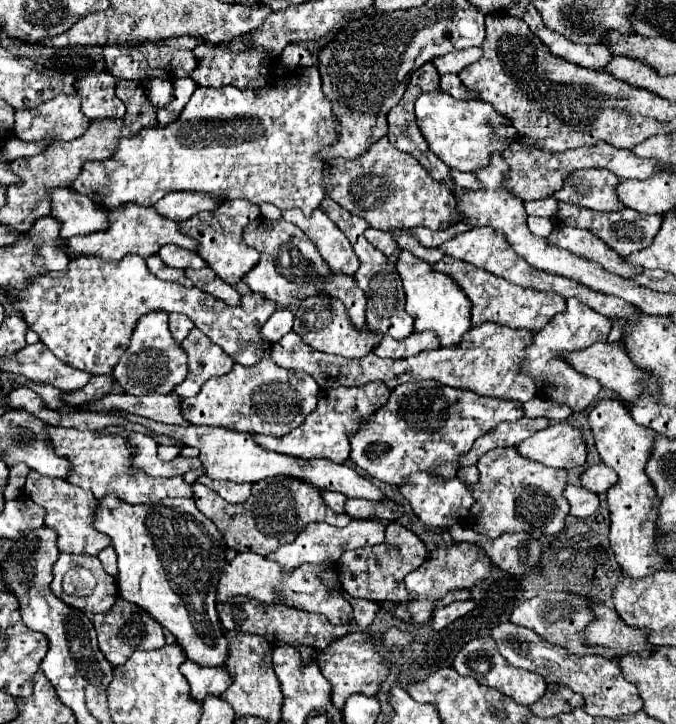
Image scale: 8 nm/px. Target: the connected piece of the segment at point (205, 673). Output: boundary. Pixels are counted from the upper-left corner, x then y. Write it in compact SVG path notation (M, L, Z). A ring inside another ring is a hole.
M190 660L180 666L180 672L190 684L190 696L202 702L206 696L220 696L230 686L230 674L224 668L202 668Z

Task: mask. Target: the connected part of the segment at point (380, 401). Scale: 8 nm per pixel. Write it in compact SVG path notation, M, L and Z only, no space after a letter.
M370 382L370 384L358 386L358 388L338 386L332 390L322 390L320 398L318 398L318 408L312 414L308 414L308 418L304 420L302 426L298 426L284 438L264 436L264 434L252 434L252 436L256 438L256 444L260 444L272 452L280 452L280 454L288 454L288 456L296 456L296 458L328 458L332 462L342 464L350 454L348 434L358 428L358 422L362 418L368 418L380 406L384 406L388 396L390 396L390 390L380 382Z

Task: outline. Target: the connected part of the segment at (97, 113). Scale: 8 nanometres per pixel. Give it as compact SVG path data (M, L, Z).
M108 72L88 74L76 82L76 92L82 98L82 114L90 120L124 118L126 106L116 96L116 78Z

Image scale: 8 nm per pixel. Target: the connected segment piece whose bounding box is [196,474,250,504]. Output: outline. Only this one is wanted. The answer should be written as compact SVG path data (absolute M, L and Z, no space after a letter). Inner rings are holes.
M206 474L200 476L196 482L208 486L210 490L214 490L218 496L228 500L230 504L244 502L248 498L248 494L250 494L250 486L248 484L236 484L236 482L228 482L228 480L210 480Z

